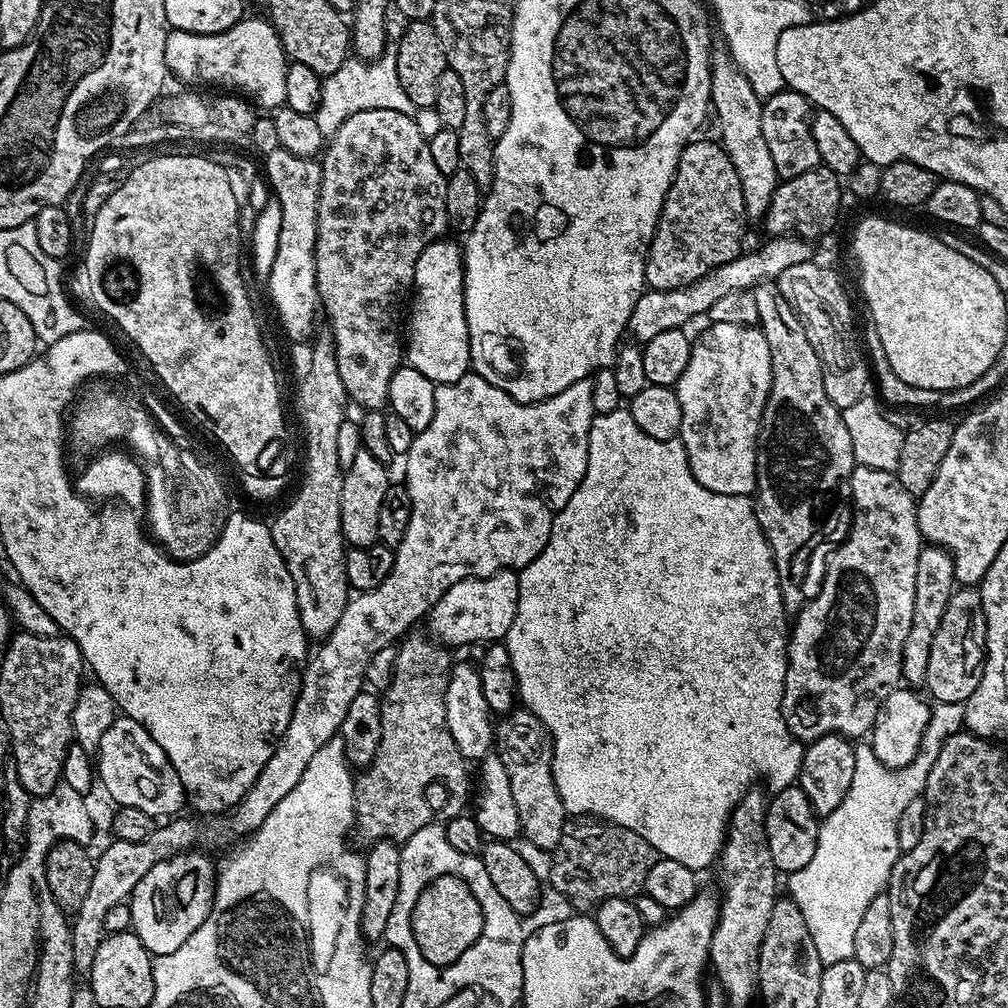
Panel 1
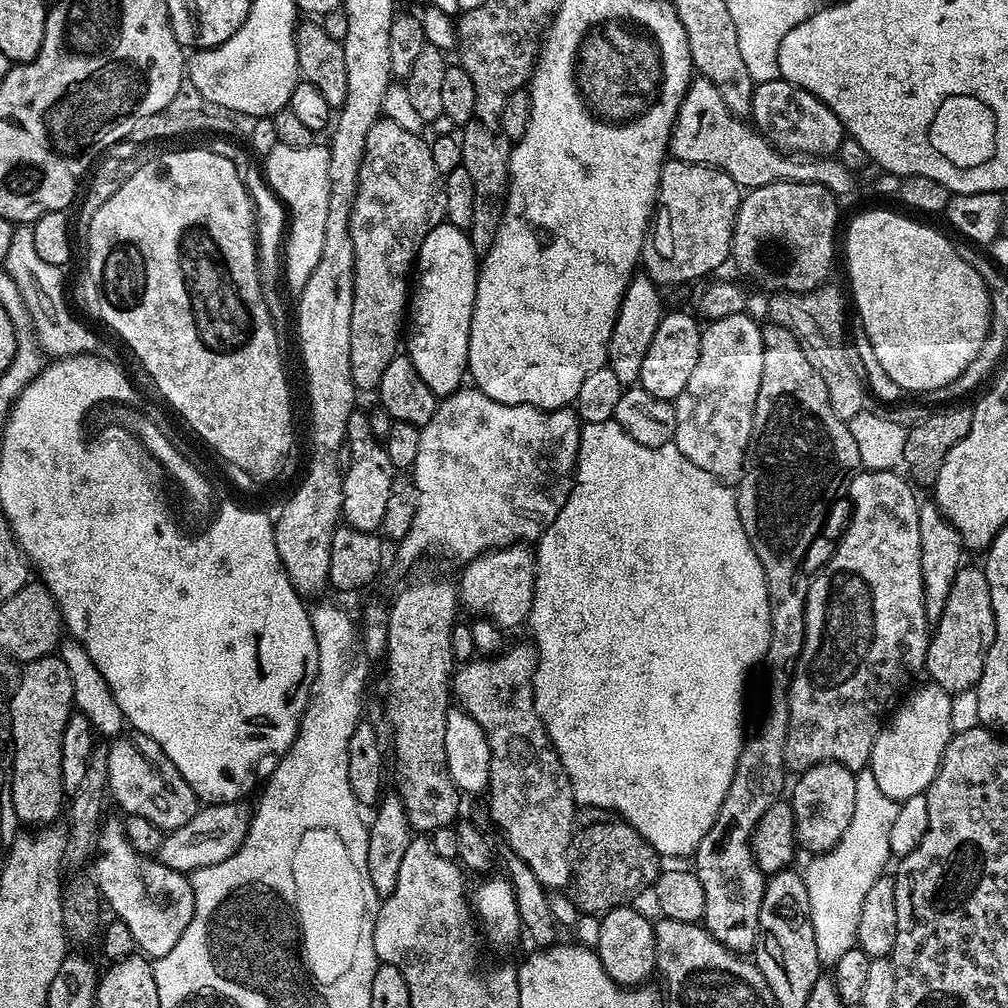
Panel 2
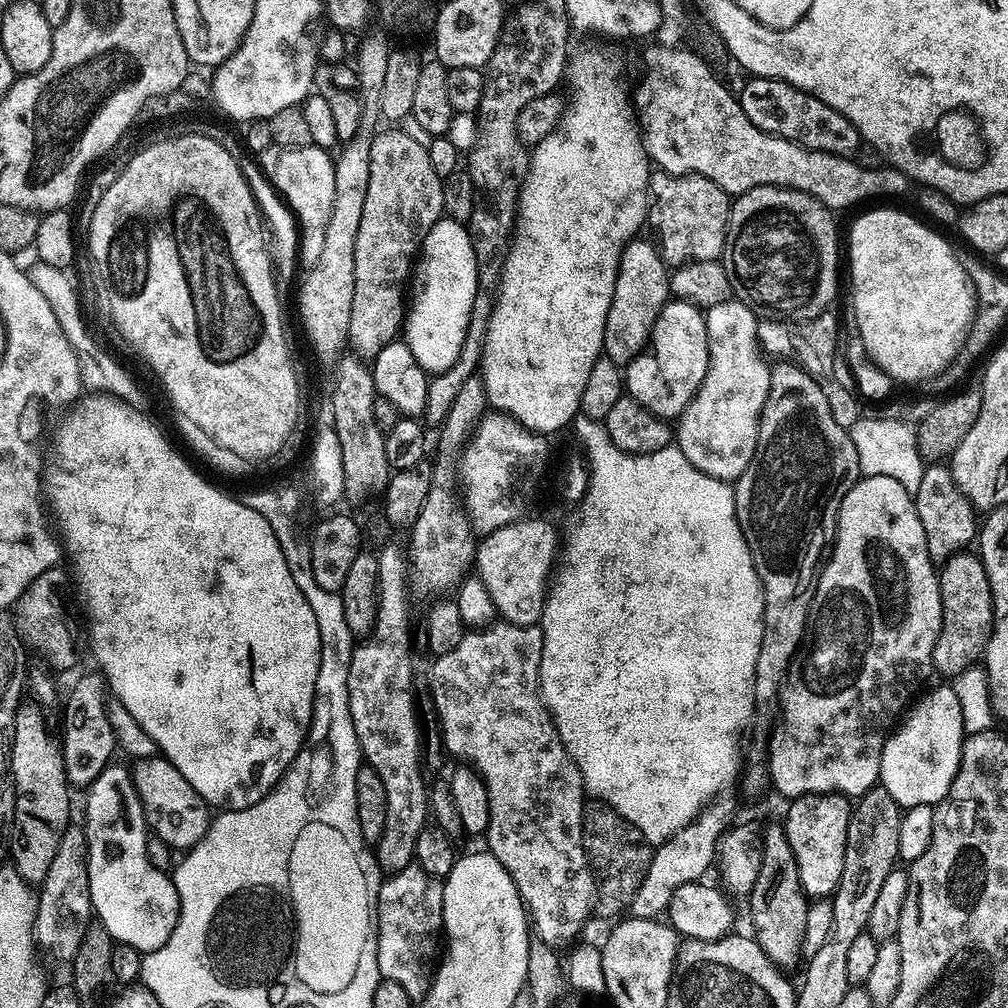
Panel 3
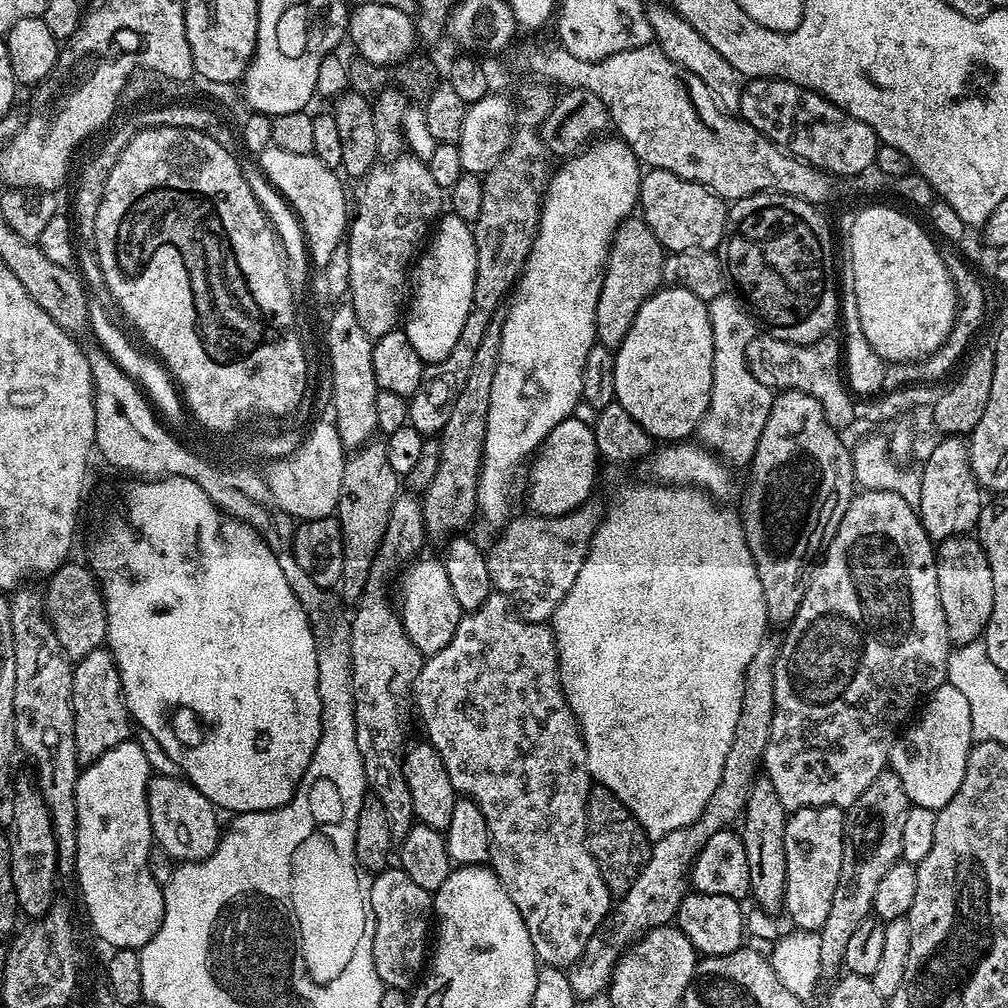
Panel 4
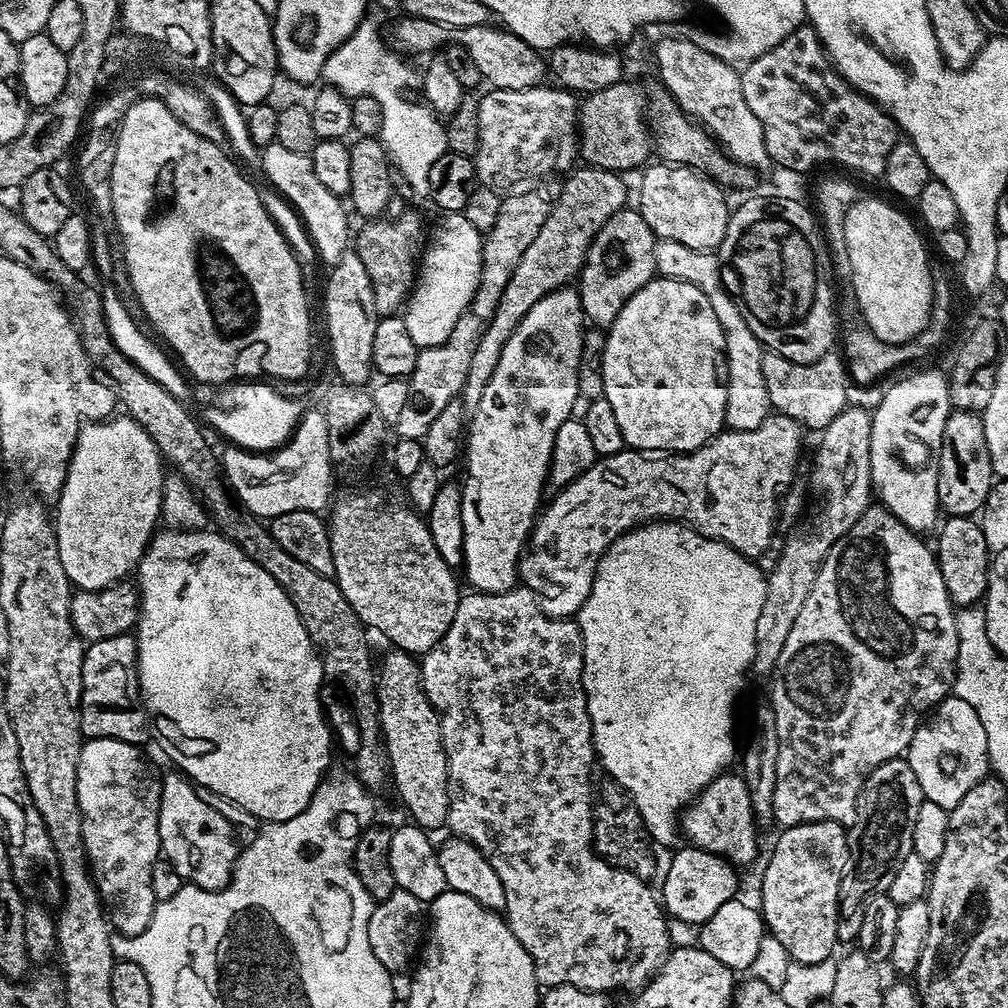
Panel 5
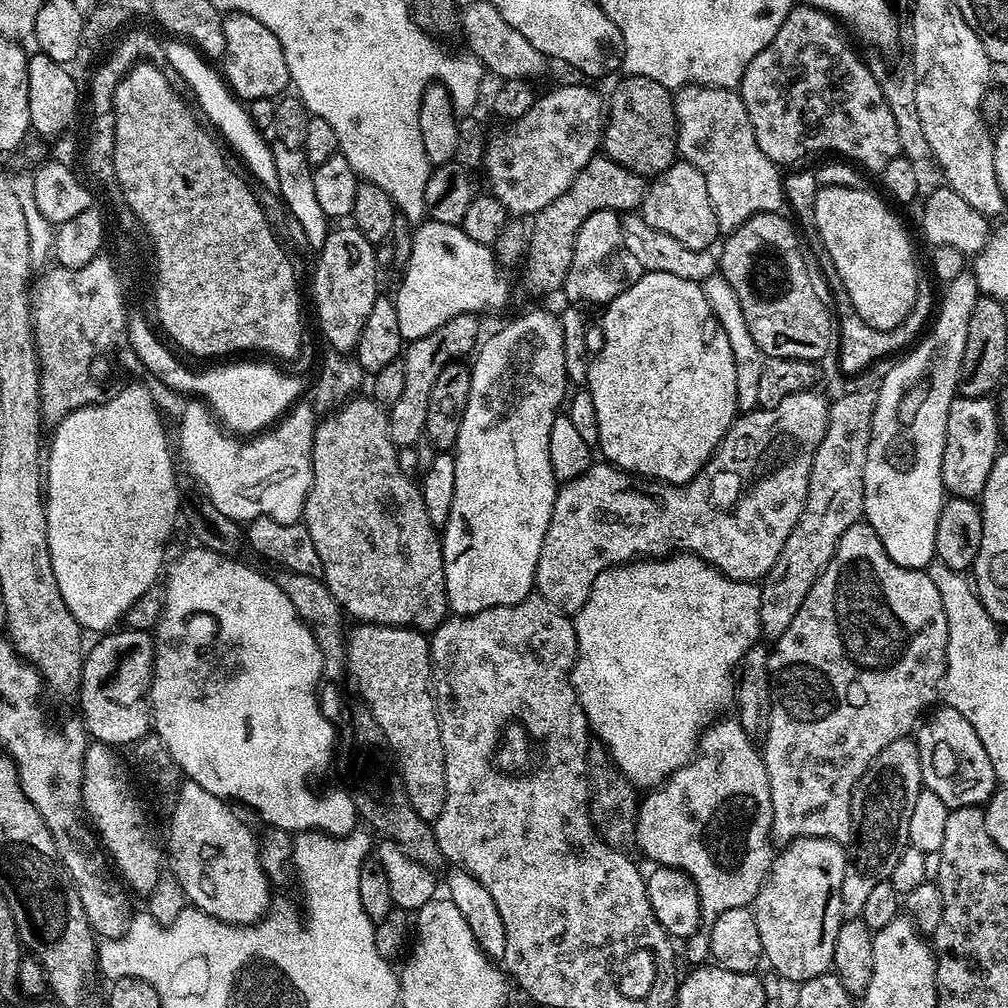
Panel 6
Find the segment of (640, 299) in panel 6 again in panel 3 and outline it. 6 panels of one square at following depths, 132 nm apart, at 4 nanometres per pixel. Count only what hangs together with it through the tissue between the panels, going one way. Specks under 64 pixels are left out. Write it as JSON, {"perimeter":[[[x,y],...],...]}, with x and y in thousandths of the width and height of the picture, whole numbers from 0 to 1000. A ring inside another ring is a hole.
{"perimeter":[[[664,297],[647,324],[642,346],[621,365],[621,389],[649,412],[667,419],[679,410],[696,383],[702,366],[702,319],[699,311],[680,298]]]}

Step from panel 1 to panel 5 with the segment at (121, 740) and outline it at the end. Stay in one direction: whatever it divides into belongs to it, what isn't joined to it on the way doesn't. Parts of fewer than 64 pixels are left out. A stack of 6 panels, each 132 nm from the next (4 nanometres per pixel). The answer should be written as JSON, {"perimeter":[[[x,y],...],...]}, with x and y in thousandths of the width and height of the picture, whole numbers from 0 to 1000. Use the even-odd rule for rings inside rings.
{"perimeter":[[[182,768],[163,770],[159,775],[160,796],[157,808],[157,827],[162,852],[177,863],[180,874],[194,877],[209,885],[223,881],[230,872],[234,858],[236,836],[232,818],[218,806],[204,800],[194,787],[195,779]]]}

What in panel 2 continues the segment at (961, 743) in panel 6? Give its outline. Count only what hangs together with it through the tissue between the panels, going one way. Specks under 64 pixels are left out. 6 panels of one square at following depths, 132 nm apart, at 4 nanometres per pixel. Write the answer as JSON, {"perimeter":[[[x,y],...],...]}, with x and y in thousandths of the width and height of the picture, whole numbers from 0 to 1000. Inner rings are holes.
{"perimeter":[[[917,677],[893,703],[890,701],[884,707],[885,715],[874,721],[865,741],[863,765],[879,792],[892,796],[920,787],[933,763],[935,748],[946,729],[942,720],[944,691],[945,688],[935,685],[935,681]]]}

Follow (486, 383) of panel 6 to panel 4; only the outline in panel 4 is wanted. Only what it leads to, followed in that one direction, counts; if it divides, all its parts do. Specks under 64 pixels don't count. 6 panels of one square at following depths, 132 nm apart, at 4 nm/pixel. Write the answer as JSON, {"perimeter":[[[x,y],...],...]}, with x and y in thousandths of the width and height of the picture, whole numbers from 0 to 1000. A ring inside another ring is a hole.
{"perimeter":[[[595,137],[583,144],[577,151],[570,155],[563,156],[560,163],[547,172],[544,187],[540,189],[540,202],[536,205],[536,226],[530,236],[530,244],[520,261],[520,269],[512,280],[510,291],[507,293],[506,301],[500,310],[500,322],[498,323],[498,339],[496,340],[496,358],[494,367],[490,371],[490,383],[486,387],[486,411],[482,411],[482,438],[480,439],[480,457],[476,463],[474,474],[474,498],[473,509],[484,520],[499,521],[505,515],[504,503],[508,500],[508,479],[512,476],[512,467],[521,463],[522,457],[535,444],[537,438],[563,413],[572,408],[571,400],[577,397],[577,371],[581,363],[581,351],[585,351],[587,342],[592,340],[591,320],[589,319],[589,308],[593,308],[593,292],[597,290],[597,276],[599,275],[599,263],[603,261],[603,249],[607,247],[607,234],[615,227],[615,221],[624,217],[632,209],[635,201],[635,176],[637,164],[631,158],[631,154],[625,149],[623,142],[614,137]]]}

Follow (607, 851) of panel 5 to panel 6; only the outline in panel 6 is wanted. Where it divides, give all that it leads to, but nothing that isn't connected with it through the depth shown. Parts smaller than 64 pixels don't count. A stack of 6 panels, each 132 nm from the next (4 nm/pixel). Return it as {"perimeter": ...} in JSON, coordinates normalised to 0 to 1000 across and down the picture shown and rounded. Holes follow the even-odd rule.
{"perimeter":[[[591,732],[584,733],[581,751],[581,773],[583,775],[583,809],[592,827],[606,841],[623,843],[631,837],[631,813],[635,807],[632,783],[623,774],[613,759],[607,756],[603,743]]]}

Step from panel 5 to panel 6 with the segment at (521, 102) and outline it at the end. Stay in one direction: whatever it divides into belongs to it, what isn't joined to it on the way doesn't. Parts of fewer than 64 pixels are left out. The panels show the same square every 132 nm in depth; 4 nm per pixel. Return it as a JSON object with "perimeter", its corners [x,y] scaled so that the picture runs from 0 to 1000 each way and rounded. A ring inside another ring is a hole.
{"perimeter":[[[562,83],[540,95],[535,94],[530,103],[504,128],[485,138],[479,168],[488,183],[487,193],[494,196],[507,213],[532,213],[546,200],[560,192],[568,177],[594,152],[598,144],[599,124],[602,122],[602,104],[599,97],[579,83]]]}

